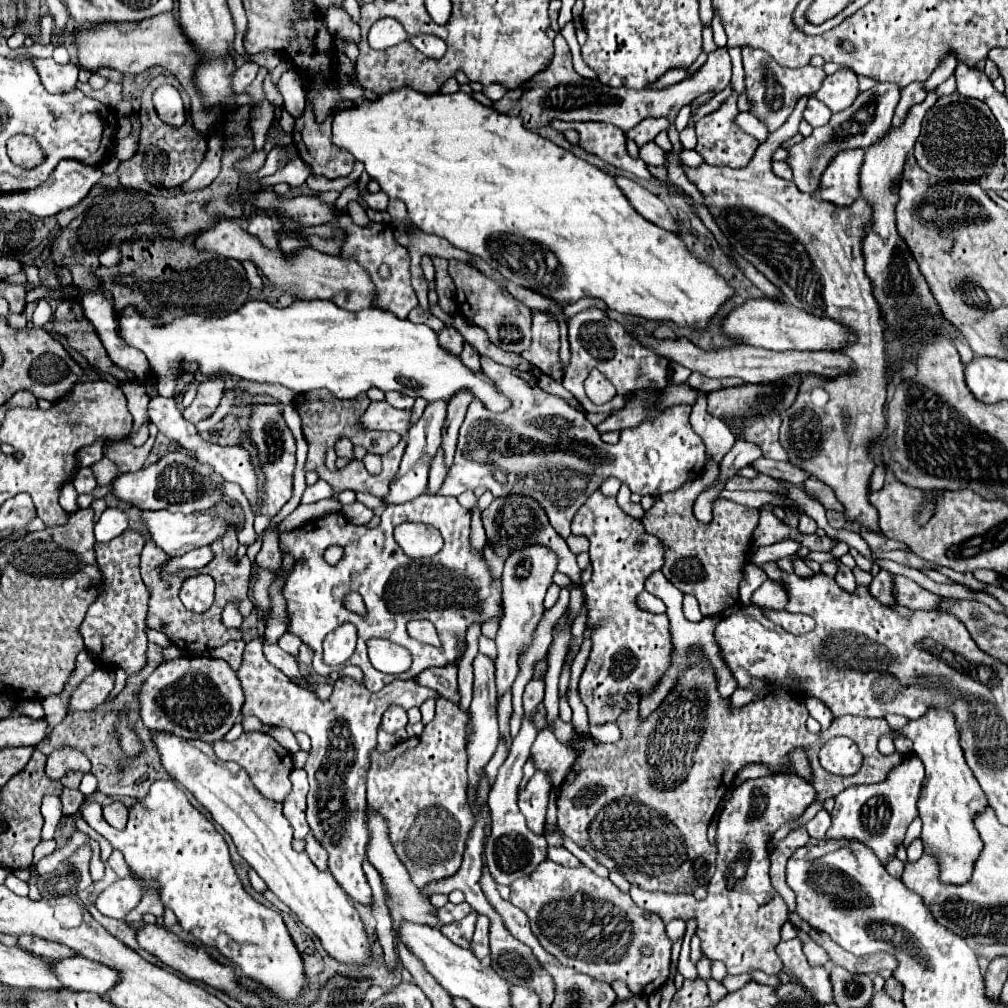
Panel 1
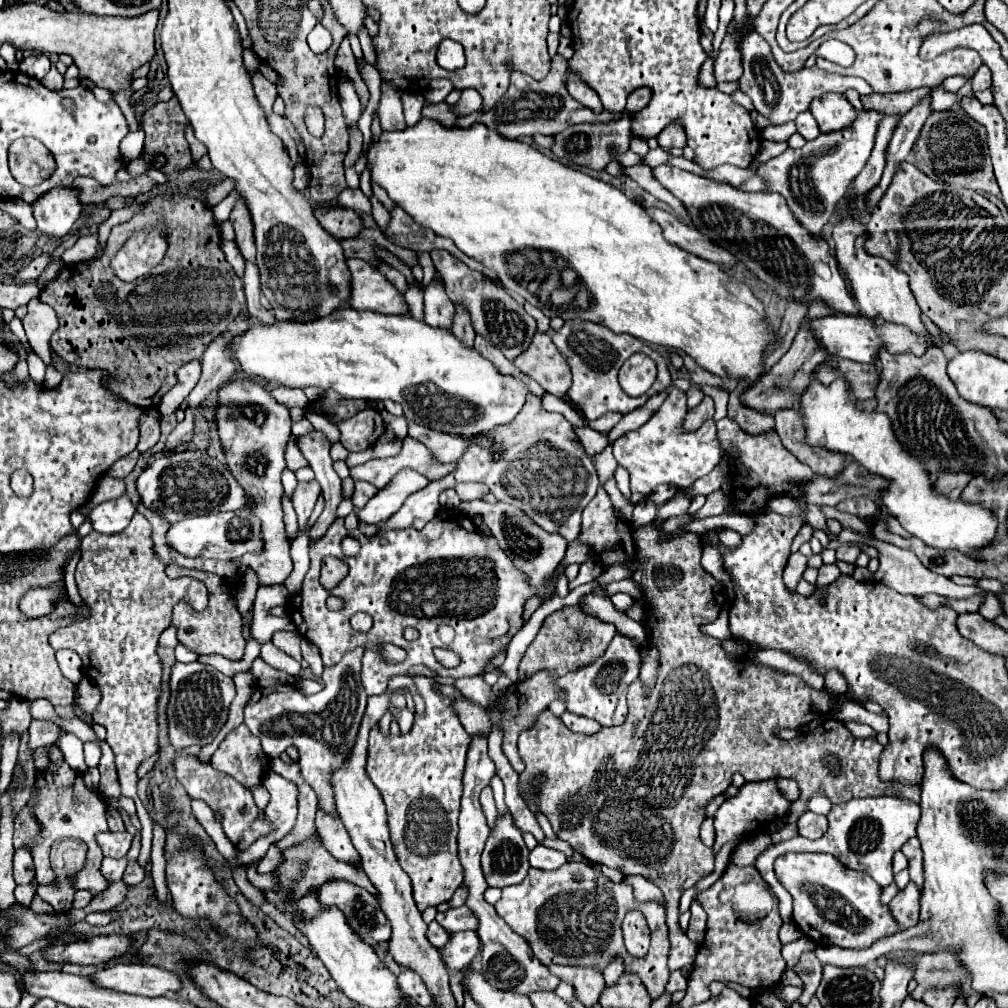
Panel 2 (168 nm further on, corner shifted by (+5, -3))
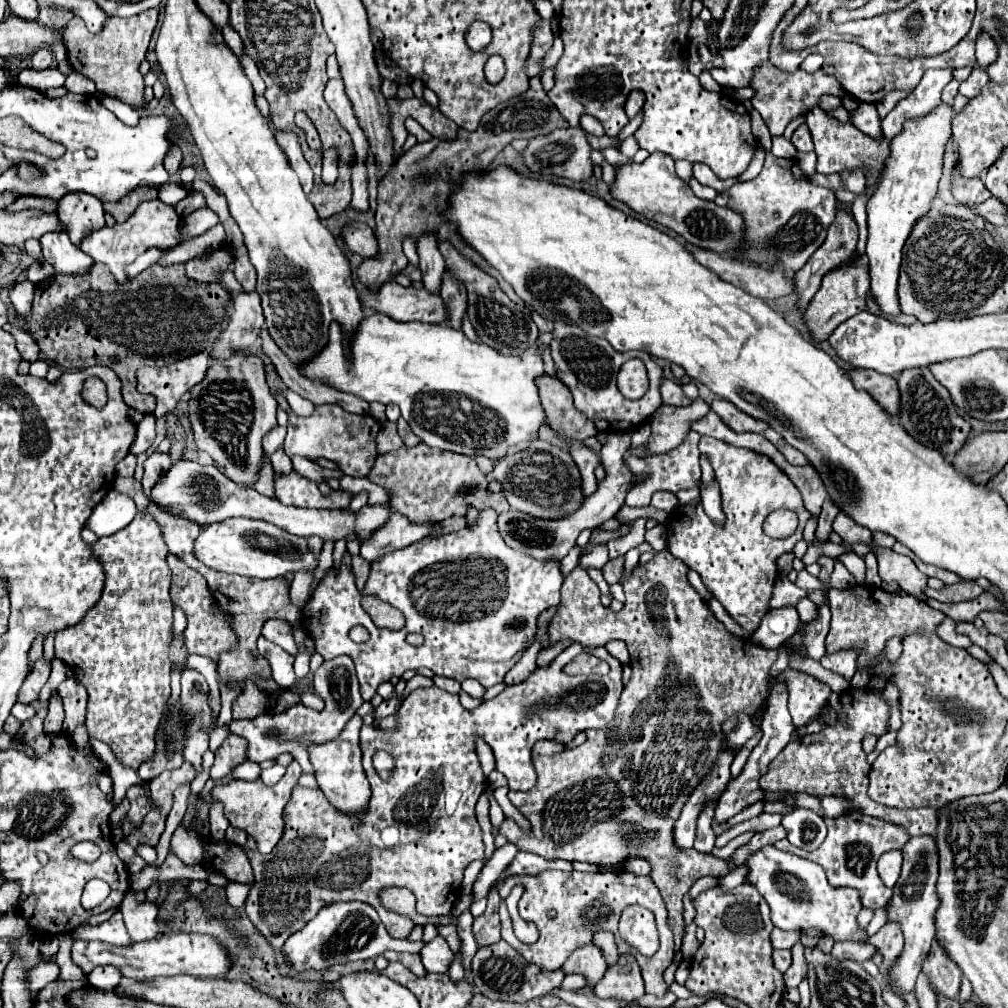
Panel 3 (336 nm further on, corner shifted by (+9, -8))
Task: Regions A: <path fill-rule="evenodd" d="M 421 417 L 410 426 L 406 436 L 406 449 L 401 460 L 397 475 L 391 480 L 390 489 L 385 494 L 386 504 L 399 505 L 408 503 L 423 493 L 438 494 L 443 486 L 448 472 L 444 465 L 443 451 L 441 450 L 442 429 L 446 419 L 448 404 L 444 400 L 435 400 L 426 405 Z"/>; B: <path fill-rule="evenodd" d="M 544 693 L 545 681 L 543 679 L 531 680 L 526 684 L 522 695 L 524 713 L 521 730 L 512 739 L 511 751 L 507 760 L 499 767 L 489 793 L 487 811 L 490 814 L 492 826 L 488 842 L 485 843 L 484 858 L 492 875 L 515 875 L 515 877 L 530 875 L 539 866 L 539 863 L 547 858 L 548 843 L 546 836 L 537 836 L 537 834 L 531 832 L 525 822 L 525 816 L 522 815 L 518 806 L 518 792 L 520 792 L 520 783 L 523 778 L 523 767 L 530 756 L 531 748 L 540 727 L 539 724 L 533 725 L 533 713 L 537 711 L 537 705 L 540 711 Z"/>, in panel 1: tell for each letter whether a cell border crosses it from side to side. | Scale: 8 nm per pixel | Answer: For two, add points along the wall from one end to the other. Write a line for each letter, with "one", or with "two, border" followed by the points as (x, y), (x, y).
A: two, border (440, 447), (429, 465), (426, 492)
B: one

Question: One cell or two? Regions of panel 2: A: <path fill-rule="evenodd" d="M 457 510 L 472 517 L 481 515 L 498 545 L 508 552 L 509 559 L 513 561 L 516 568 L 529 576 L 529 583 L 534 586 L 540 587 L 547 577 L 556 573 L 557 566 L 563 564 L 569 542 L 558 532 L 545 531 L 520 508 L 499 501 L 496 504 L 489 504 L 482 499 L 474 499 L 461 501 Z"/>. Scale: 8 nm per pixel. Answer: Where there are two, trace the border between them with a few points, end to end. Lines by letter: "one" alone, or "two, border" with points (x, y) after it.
A: one

